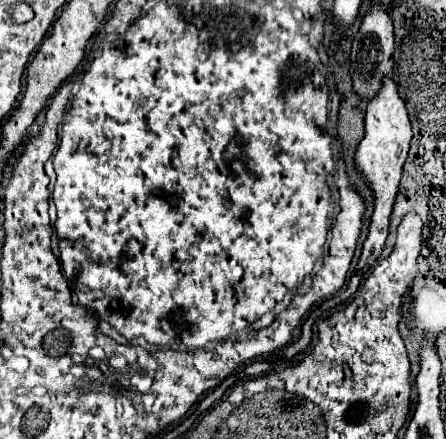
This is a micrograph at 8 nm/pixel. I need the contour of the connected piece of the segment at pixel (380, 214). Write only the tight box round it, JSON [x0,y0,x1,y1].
[274,79,413,360]

